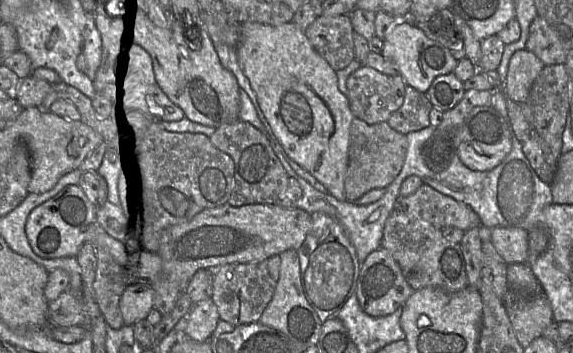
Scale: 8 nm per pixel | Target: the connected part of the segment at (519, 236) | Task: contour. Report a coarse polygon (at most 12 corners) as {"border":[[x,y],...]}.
{"border":[[496,226],[491,242],[507,264],[529,264],[527,230]]}

